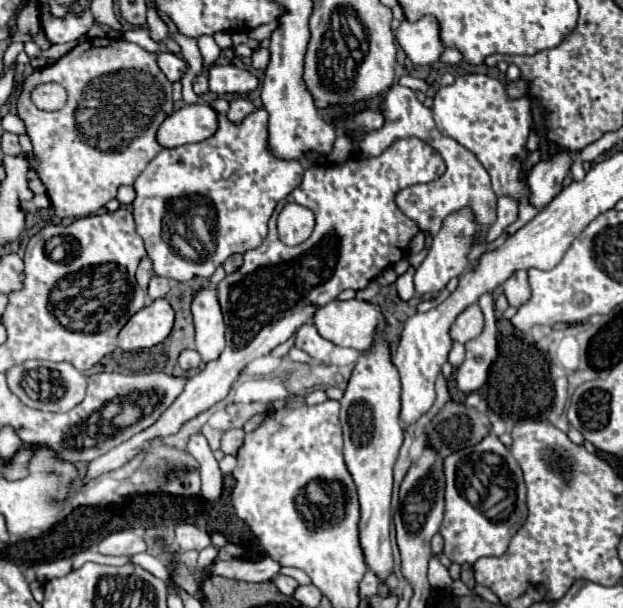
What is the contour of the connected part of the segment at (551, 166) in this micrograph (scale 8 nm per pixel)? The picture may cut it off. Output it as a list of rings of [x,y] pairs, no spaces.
[[[558,151],[548,159],[536,163],[528,175],[530,197],[528,201],[538,209],[546,207],[562,189],[562,181],[568,175],[572,157],[568,151]]]

